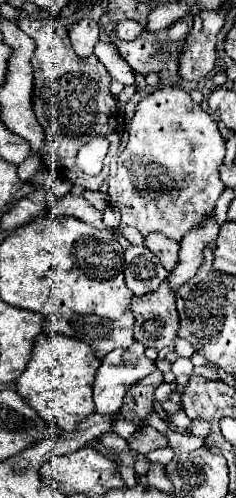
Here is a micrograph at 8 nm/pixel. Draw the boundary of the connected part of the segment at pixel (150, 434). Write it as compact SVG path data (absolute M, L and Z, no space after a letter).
M146 427L142 433L138 433L136 437L128 439L128 447L130 449L134 447L138 453L148 455L154 449L168 447L168 437L164 433L160 433L160 431L156 431L154 427Z

